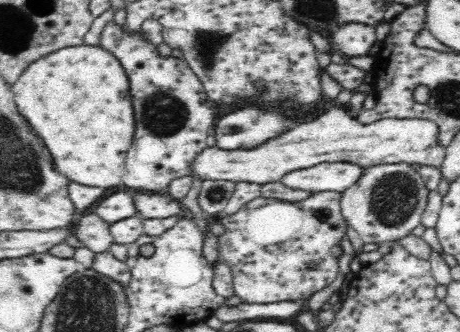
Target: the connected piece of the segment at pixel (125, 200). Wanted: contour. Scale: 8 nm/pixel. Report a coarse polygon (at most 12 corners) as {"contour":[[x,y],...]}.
{"contour":[[127,190],[113,193],[90,211],[108,224],[137,216]]}

